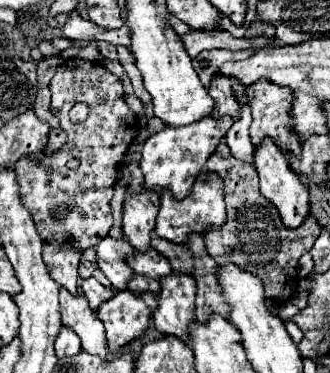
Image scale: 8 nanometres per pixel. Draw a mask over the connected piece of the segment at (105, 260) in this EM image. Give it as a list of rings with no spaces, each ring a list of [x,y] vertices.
[[[107,235],[107,239],[101,239],[101,243],[95,245],[97,253],[97,265],[107,275],[113,287],[127,289],[127,281],[133,275],[129,265],[125,263],[125,257],[131,255],[135,249],[125,239],[113,239]]]

